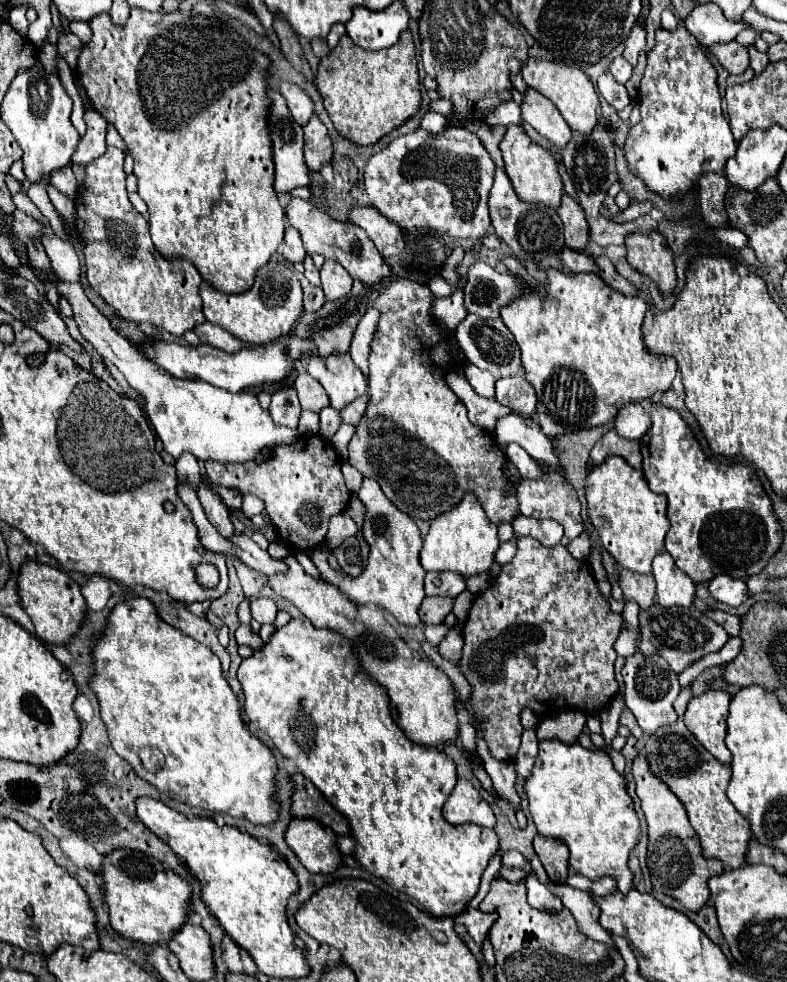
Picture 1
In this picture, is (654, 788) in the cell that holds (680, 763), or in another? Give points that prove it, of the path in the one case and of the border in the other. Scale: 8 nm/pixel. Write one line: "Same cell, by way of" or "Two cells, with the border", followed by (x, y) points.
Two cells, with the border (641, 753), (648, 760), (650, 771), (656, 777), (659, 777), (680, 800), (693, 827)

